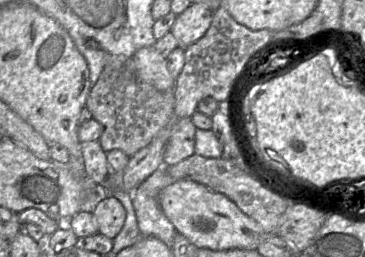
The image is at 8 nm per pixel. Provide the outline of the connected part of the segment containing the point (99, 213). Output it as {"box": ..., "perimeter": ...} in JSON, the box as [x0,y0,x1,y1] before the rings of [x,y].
{"box":[93,195,126,240],"perimeter":[[[104,195],[97,202],[93,214],[98,224],[98,233],[112,240],[121,231],[126,219],[122,203],[111,195]]]}

